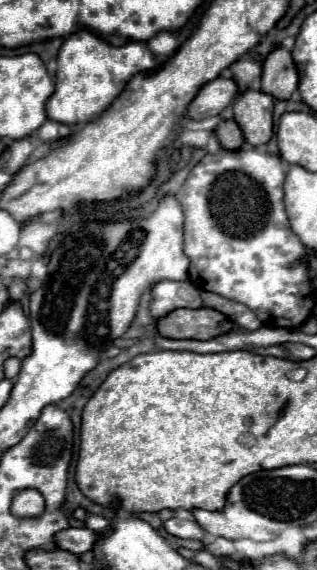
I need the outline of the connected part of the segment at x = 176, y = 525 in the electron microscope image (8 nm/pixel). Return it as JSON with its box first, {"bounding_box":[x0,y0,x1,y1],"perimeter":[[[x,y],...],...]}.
{"bounding_box":[164,518,206,540],"perimeter":[[[170,518],[168,522],[164,522],[164,528],[168,534],[178,536],[178,538],[188,538],[188,540],[198,540],[204,538],[206,532],[202,530],[202,526],[198,526],[198,522],[194,518]]]}

